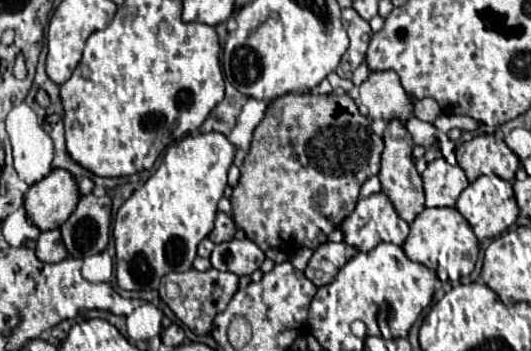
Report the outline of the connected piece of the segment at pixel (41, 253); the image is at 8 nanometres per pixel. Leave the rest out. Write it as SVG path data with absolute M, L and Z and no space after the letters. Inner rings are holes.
M45 231L39 235L37 245L35 245L35 255L43 263L59 263L67 257L67 251L61 243L61 233L59 231Z

